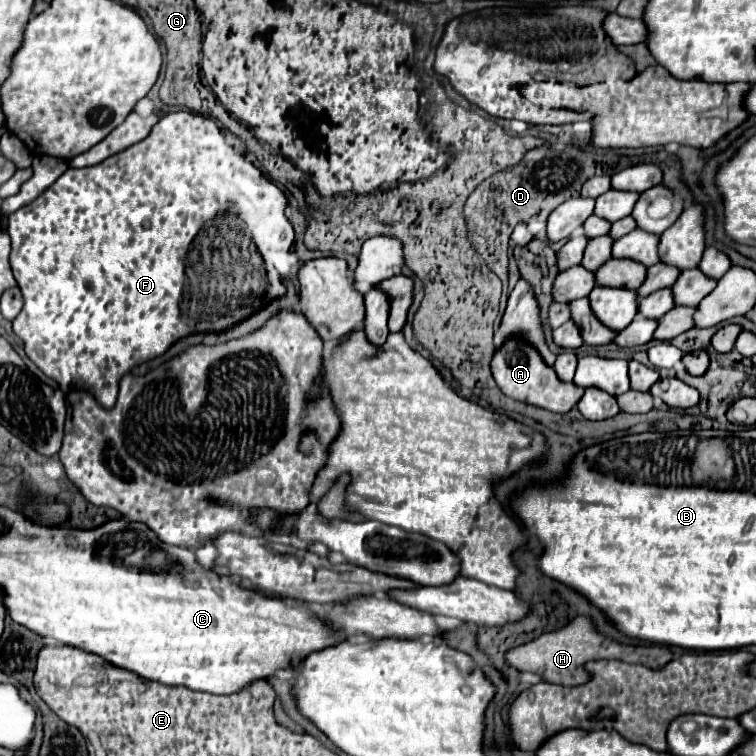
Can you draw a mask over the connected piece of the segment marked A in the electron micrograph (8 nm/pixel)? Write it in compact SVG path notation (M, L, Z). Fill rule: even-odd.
M512 336L506 342L502 342L494 350L490 366L492 366L494 380L498 382L500 390L506 396L546 408L550 412L560 412L560 414L568 412L572 406L576 406L576 402L584 394L584 388L576 386L574 382L560 382L560 378L556 378L556 372L552 370L552 366L548 366L540 358L540 352L534 346L530 346L528 342L524 342L524 338L520 338L520 336Z

